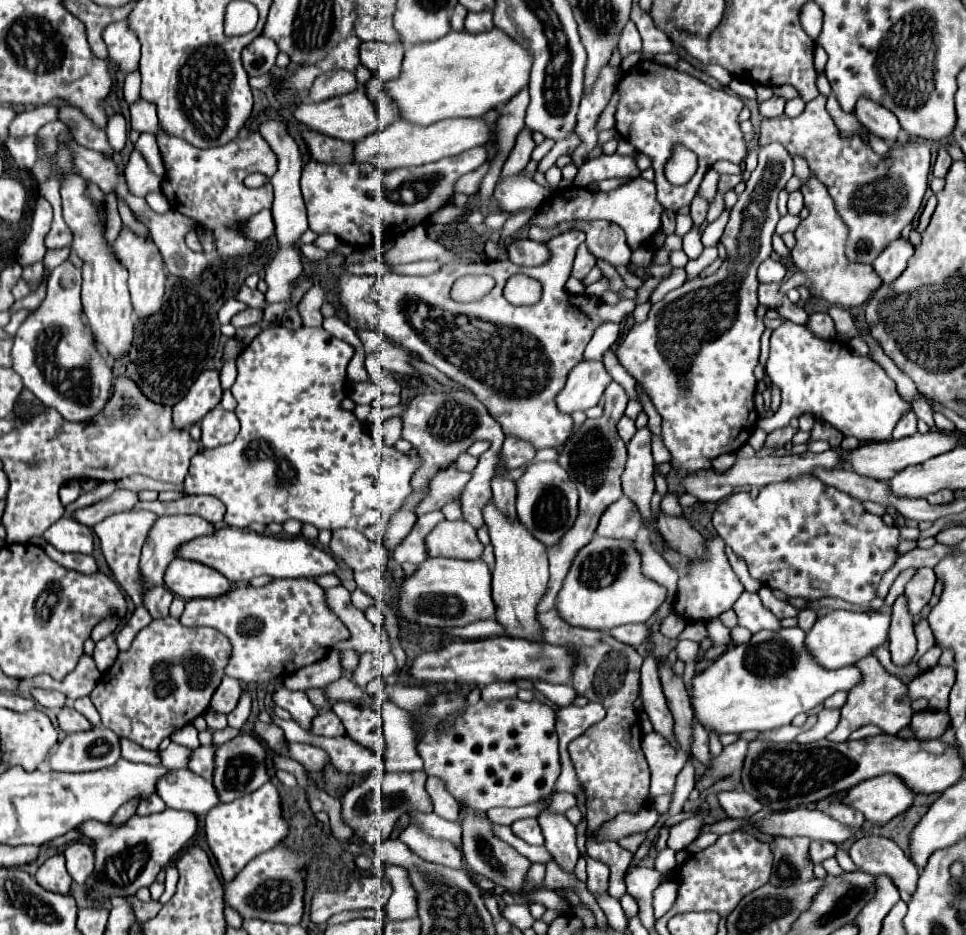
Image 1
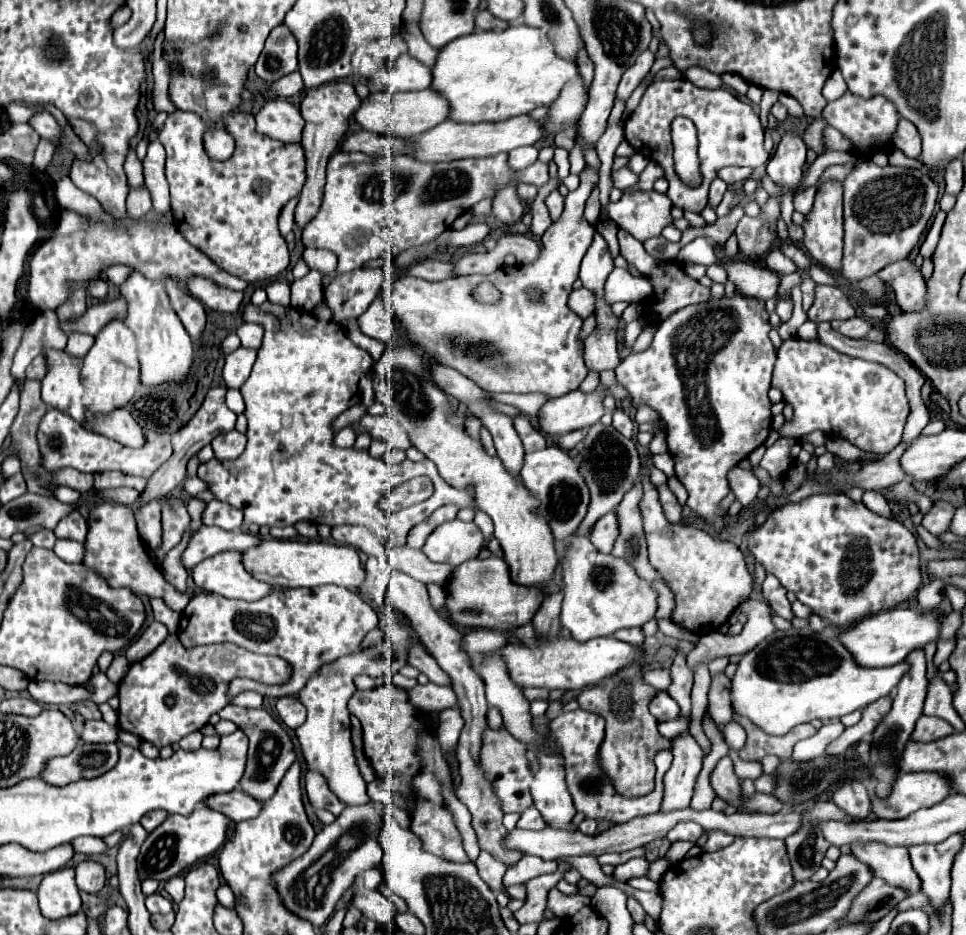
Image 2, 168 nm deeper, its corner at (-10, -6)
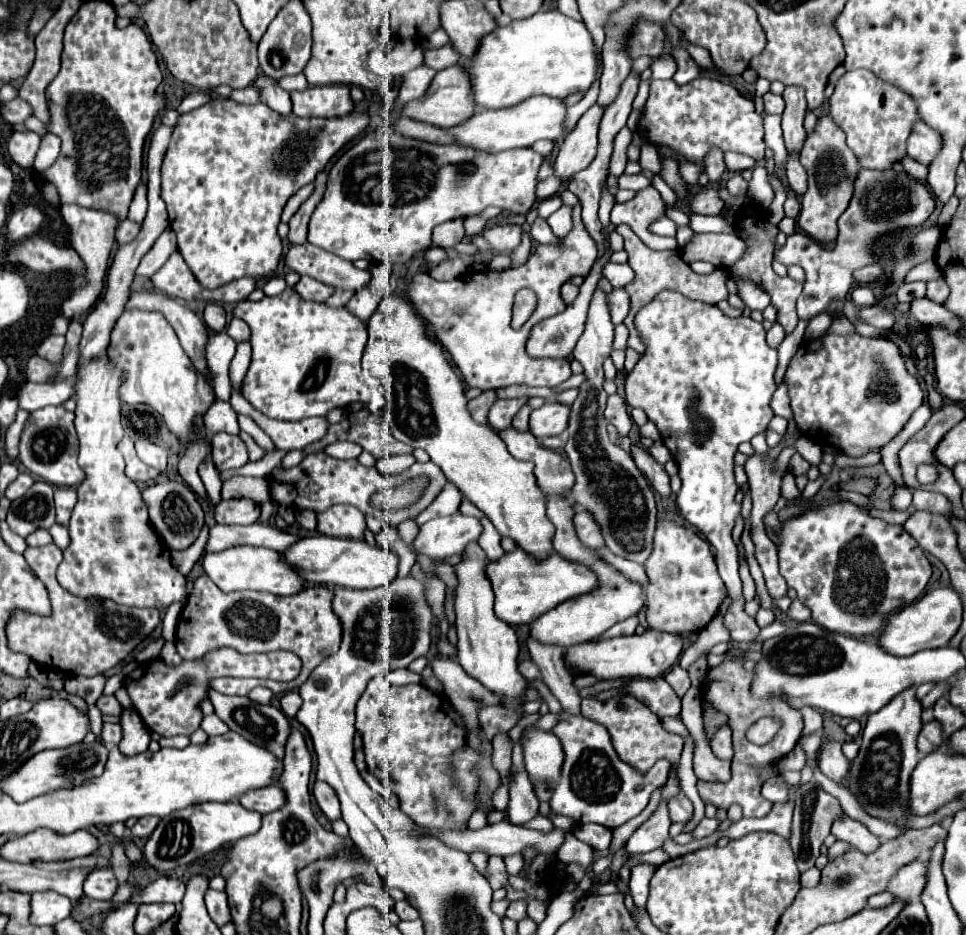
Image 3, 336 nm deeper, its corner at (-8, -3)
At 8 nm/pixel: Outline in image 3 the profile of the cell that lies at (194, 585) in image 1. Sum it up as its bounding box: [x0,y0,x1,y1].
[204,545,306,595]

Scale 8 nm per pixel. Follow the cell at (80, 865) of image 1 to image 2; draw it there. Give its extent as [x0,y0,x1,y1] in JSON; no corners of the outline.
[76,860,106,894]

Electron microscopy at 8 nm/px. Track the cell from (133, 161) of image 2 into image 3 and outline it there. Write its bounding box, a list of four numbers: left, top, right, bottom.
[128,183,146,223]

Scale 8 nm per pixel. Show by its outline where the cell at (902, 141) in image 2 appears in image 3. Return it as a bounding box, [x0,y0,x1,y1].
[908,123,942,165]

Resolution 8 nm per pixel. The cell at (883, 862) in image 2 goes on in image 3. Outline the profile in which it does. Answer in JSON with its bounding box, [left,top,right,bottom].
[832,813,880,853]

